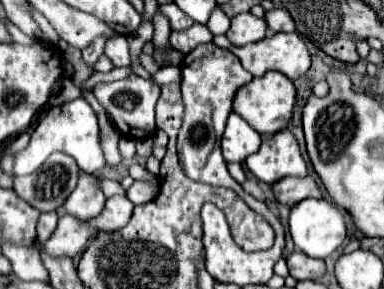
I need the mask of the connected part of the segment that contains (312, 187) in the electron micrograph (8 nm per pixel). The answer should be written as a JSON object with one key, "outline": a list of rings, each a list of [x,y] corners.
{"outline":[[[306,176],[306,178],[282,178],[276,184],[272,184],[274,196],[280,204],[294,206],[304,198],[322,198],[322,192],[318,190],[316,182]]]}

